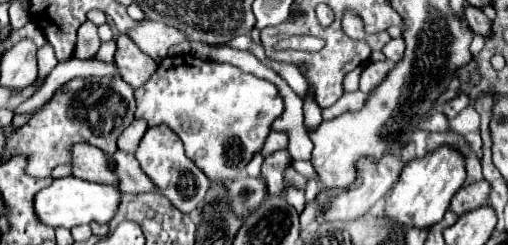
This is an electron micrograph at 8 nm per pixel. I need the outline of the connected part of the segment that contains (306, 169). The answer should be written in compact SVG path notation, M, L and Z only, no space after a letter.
M295 161L291 166L300 174L308 177L309 179L318 179L318 175L310 161Z

